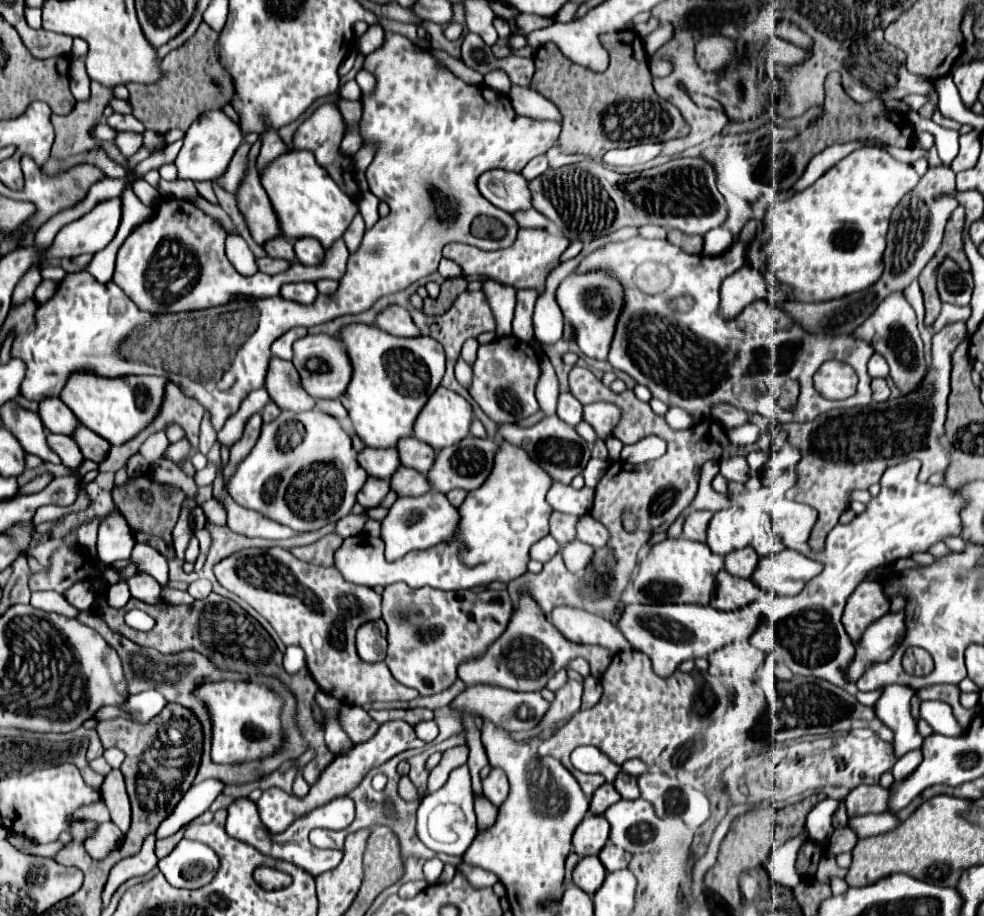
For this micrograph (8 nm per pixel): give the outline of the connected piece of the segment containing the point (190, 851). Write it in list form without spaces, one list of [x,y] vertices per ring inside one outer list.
[[[181,839],[179,845],[159,861],[159,869],[173,887],[197,889],[215,877],[217,857],[207,845]]]

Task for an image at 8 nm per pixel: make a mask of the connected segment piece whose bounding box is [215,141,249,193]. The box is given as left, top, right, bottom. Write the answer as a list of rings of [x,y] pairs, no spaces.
[[[241,143],[237,147],[237,153],[233,155],[233,161],[229,163],[229,169],[225,169],[225,175],[221,175],[215,183],[223,187],[229,193],[235,193],[239,183],[245,177],[245,167],[247,167],[247,153],[249,153],[249,143]]]

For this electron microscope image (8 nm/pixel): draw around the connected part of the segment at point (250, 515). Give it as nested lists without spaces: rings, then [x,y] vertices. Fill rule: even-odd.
[[[221,473],[213,481],[213,495],[223,501],[225,509],[227,509],[227,525],[237,533],[243,533],[249,537],[265,537],[265,539],[287,539],[287,537],[295,535],[293,529],[283,527],[271,519],[261,517],[259,513],[255,513],[251,509],[237,505],[221,487]]]

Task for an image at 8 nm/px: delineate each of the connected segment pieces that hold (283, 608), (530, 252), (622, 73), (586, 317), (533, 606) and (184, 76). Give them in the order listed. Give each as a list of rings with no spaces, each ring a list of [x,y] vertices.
[[[281,547],[241,549],[233,553],[233,557],[225,557],[225,561],[219,561],[213,569],[217,581],[225,589],[247,601],[257,613],[261,613],[273,625],[275,633],[285,645],[299,645],[305,651],[307,669],[321,691],[325,691],[327,695],[335,697],[341,703],[359,707],[375,701],[407,701],[419,695],[415,689],[393,681],[393,675],[385,663],[361,661],[355,651],[355,631],[363,623],[381,617],[381,595],[377,595],[371,587],[361,587],[345,581],[335,567],[317,567],[311,563],[303,563]]]
[[[521,227],[517,233],[517,241],[509,249],[481,251],[471,245],[449,243],[443,249],[443,257],[457,261],[463,267],[465,275],[485,275],[503,285],[535,289],[541,295],[545,291],[545,281],[547,281],[549,273],[559,265],[559,259],[567,247],[569,247],[567,237],[557,237],[557,235],[549,233],[547,229],[523,229]]]
[[[633,31],[609,33],[605,49],[611,57],[605,73],[595,73],[569,61],[553,43],[545,43],[535,55],[533,91],[547,97],[563,117],[559,149],[563,153],[583,153],[601,159],[613,147],[639,143],[661,143],[689,133],[689,125],[669,101],[657,97],[641,39]]]
[[[571,273],[557,289],[557,303],[565,319],[575,327],[579,349],[587,357],[607,359],[609,345],[613,341],[613,329],[617,325],[617,317],[621,315],[621,305],[625,305],[617,277],[611,273]]]
[[[521,593],[519,605],[511,615],[505,633],[485,651],[485,655],[463,663],[459,667],[459,677],[465,681],[465,685],[485,683],[505,687],[511,691],[541,691],[561,667],[565,667],[571,659],[579,656],[590,662],[590,674],[598,678],[609,667],[613,653],[599,645],[581,645],[565,639],[547,621],[535,599],[529,593]]]
[[[201,23],[197,33],[187,39],[179,49],[171,51],[161,67],[165,69],[165,77],[157,81],[157,85],[133,85],[129,83],[129,103],[133,107],[133,115],[151,131],[165,135],[173,127],[187,131],[189,125],[209,109],[221,109],[233,99],[233,81],[225,69],[221,69],[215,43],[219,33],[213,31],[207,23]]]

